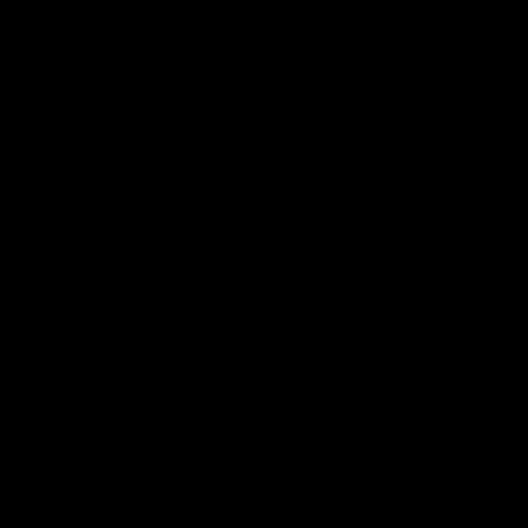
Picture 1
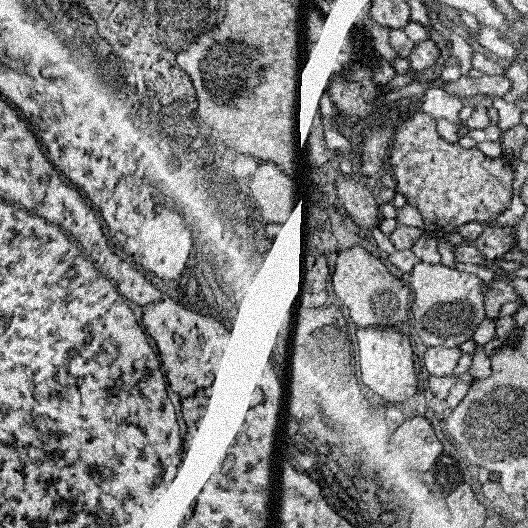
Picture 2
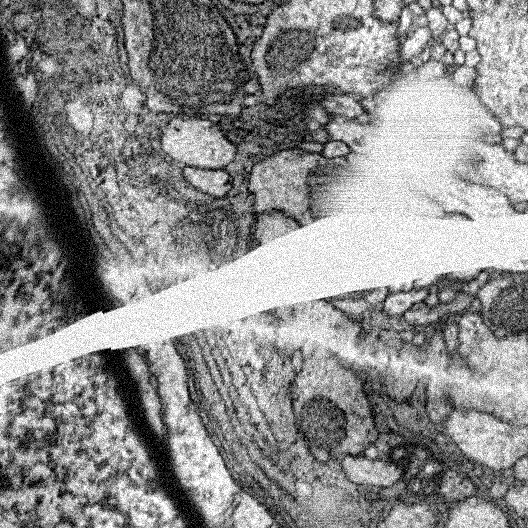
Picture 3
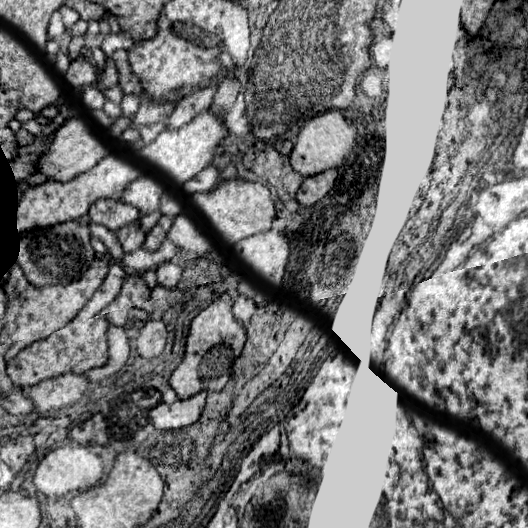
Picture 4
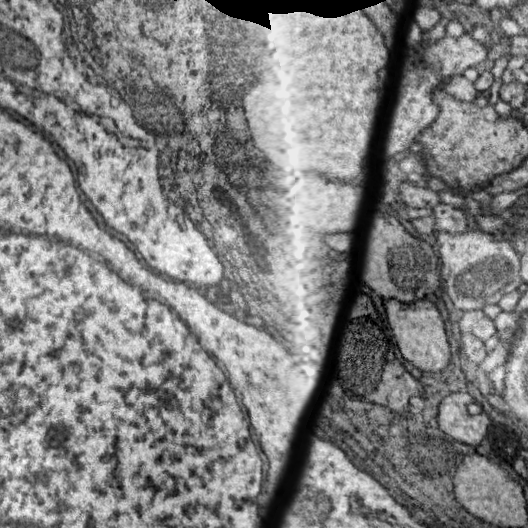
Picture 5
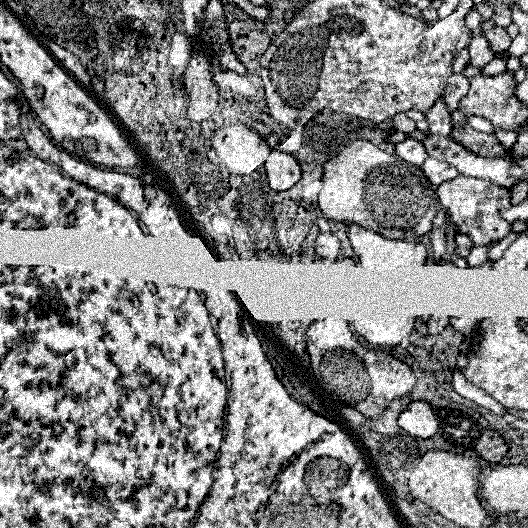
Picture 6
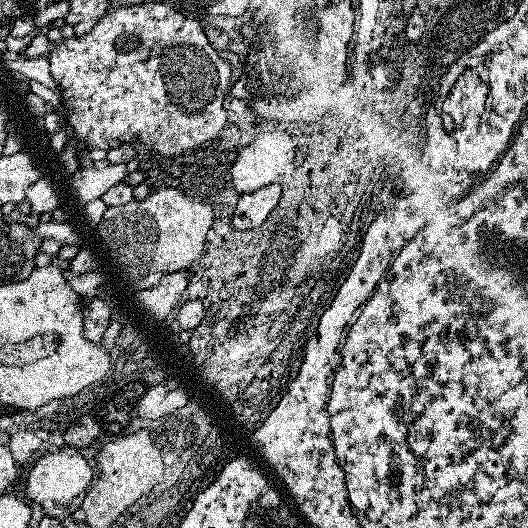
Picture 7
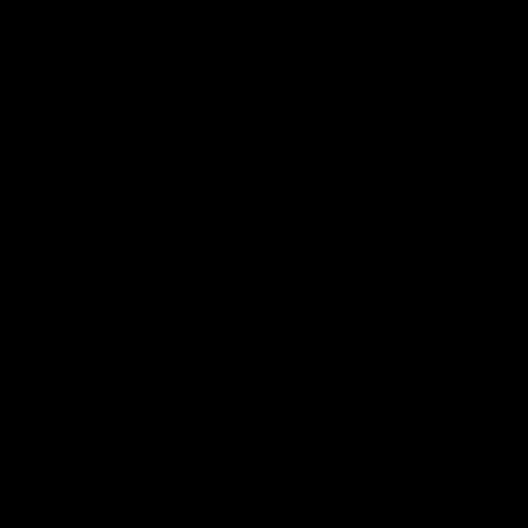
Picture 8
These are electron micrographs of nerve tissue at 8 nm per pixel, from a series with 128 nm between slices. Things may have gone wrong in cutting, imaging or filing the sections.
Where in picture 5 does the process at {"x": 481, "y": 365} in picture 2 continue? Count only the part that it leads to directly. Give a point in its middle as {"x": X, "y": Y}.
{"x": 510, "y": 322}

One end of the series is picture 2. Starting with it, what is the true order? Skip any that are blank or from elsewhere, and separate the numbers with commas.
2, 5, 6, 7, 3, 4

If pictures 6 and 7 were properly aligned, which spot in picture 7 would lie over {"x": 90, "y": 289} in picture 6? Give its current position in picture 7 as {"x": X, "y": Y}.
{"x": 436, "y": 283}

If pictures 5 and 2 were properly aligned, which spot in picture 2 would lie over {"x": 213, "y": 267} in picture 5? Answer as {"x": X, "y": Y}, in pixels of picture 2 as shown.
{"x": 170, "y": 245}

